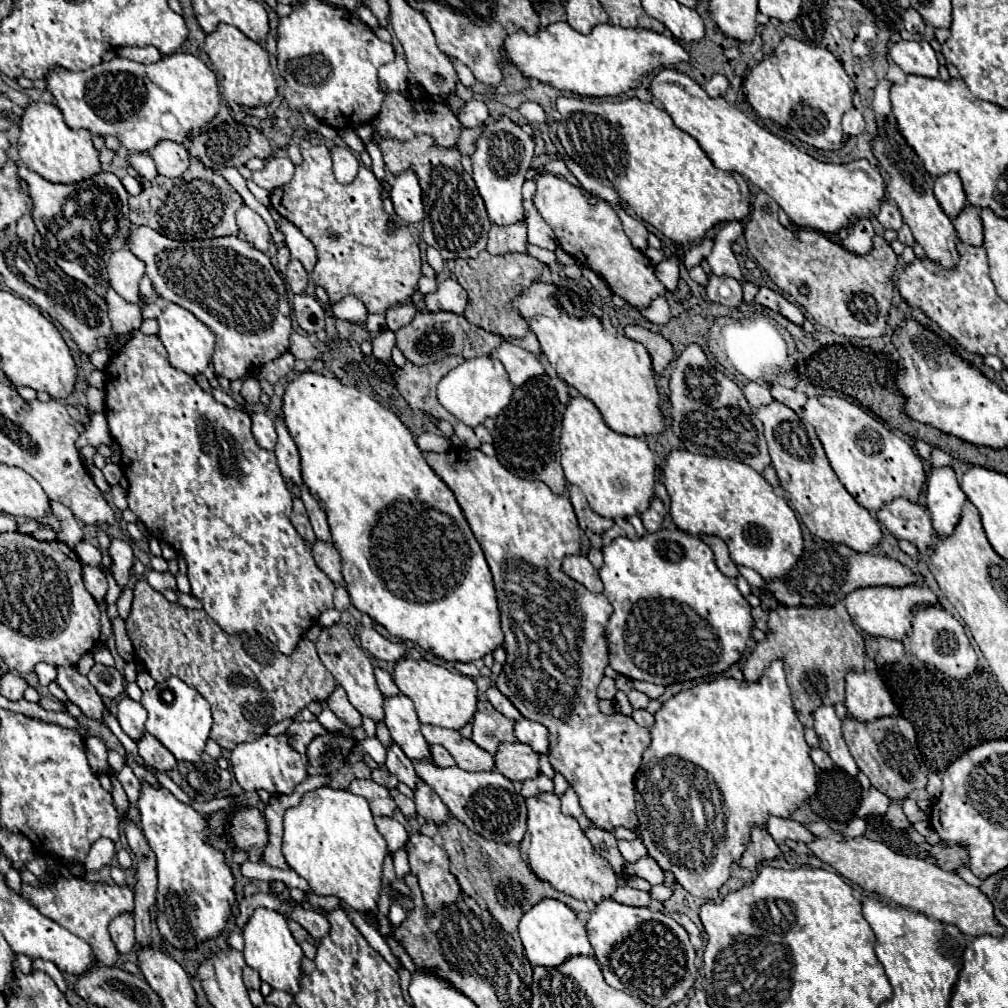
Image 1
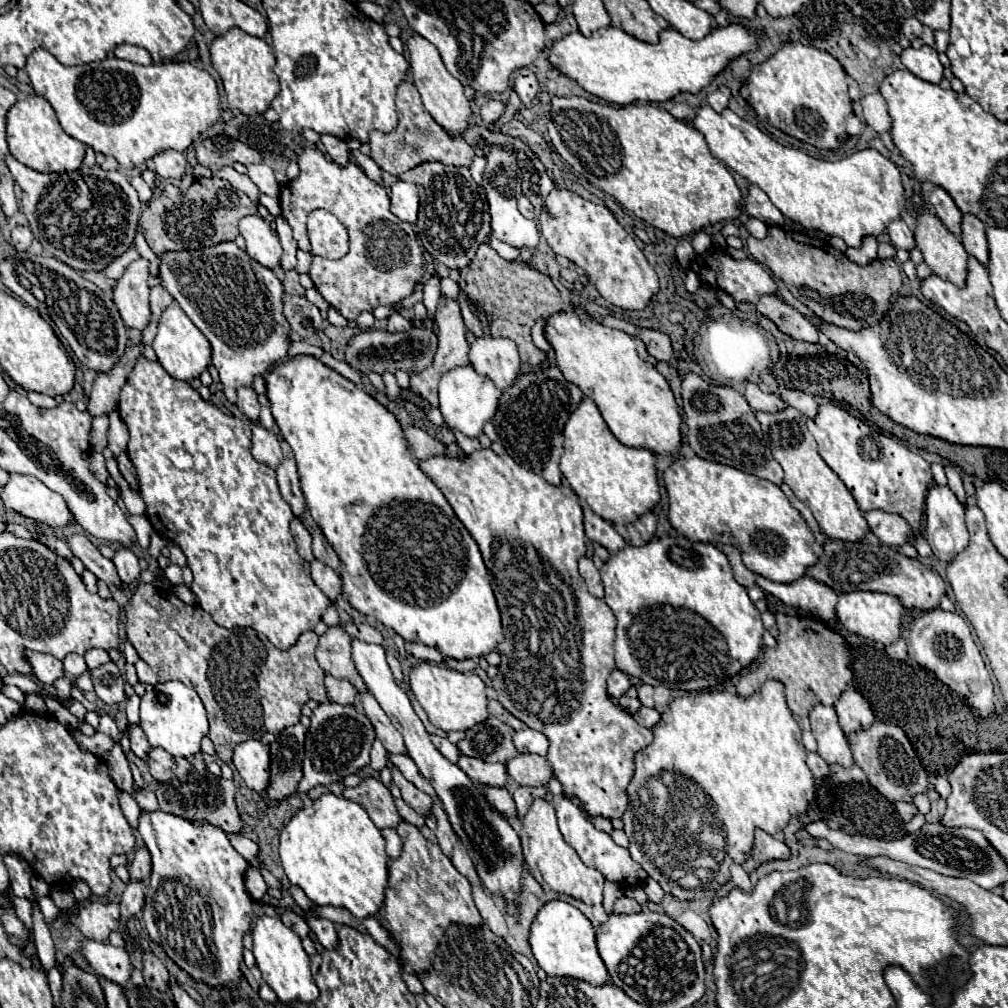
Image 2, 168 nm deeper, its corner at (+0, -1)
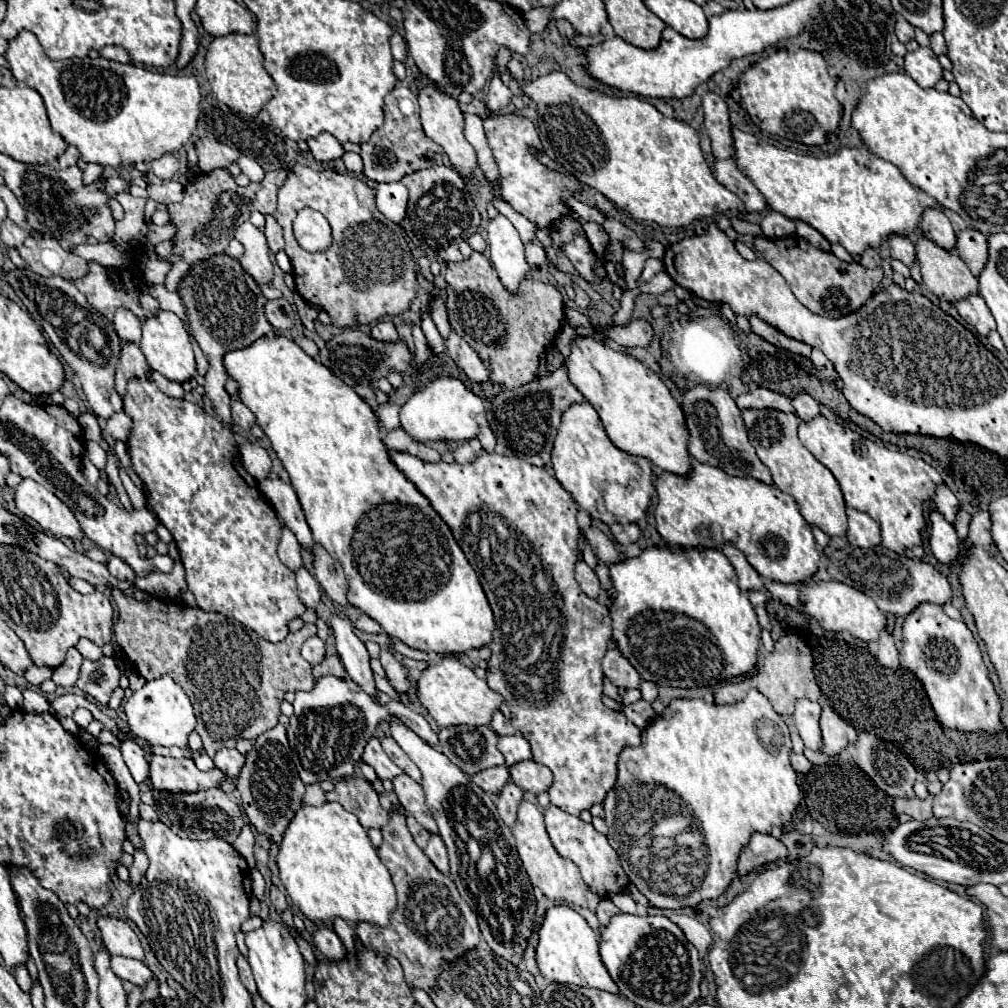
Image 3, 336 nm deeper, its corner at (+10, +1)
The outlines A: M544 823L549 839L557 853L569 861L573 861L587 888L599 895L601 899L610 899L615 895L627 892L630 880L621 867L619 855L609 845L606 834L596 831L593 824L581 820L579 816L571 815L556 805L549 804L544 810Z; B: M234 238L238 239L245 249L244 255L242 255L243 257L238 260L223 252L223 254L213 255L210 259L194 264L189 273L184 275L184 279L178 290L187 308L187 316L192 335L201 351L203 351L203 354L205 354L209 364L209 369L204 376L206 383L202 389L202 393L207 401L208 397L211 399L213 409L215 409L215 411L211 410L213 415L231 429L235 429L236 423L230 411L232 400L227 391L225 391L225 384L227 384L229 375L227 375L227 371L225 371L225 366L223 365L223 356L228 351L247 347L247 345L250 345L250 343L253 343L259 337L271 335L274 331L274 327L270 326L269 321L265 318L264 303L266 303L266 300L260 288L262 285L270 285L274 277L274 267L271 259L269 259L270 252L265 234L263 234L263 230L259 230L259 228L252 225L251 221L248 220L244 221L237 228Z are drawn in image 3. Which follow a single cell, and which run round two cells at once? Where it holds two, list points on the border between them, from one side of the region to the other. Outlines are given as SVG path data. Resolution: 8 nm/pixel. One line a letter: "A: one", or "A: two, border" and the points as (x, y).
A: one
B: two, border (238, 260), (243, 270), (259, 286)

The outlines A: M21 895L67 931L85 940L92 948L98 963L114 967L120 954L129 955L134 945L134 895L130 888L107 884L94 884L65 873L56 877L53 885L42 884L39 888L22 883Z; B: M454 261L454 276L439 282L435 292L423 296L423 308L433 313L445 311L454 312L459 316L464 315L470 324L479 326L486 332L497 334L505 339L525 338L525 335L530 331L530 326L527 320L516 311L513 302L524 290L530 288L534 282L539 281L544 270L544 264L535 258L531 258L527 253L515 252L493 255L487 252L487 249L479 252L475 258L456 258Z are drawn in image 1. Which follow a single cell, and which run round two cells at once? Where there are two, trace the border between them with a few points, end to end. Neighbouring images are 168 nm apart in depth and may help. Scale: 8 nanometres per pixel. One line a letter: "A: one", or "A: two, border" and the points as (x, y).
A: two, border (131, 912), (122, 911), (107, 927), (111, 941), (119, 954)
B: two, border (455, 276), (467, 295), (467, 302), (463, 310), (464, 314)

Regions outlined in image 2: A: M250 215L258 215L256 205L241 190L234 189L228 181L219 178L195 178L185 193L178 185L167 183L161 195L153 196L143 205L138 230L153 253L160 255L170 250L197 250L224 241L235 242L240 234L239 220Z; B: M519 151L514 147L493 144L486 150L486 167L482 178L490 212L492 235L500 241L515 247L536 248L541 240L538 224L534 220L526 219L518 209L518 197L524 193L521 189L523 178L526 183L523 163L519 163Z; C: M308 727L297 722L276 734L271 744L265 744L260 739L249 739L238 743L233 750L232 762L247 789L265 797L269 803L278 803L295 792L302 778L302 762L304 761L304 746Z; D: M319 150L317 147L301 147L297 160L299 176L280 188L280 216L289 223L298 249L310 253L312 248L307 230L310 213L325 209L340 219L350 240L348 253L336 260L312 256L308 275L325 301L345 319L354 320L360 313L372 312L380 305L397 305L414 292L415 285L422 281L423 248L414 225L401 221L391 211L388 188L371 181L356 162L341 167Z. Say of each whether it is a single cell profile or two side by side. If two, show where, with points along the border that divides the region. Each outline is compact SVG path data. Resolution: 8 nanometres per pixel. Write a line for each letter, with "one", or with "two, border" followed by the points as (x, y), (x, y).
A: one
B: one
C: two, border (270, 744), (270, 783), (265, 791), (265, 796)
D: one

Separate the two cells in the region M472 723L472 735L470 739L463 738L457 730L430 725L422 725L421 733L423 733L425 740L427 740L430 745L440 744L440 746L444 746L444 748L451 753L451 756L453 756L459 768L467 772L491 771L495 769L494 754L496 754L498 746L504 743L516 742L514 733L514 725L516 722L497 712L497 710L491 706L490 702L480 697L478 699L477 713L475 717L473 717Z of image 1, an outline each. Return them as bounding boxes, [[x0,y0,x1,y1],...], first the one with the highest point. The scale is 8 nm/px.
[[470,698,516,754],[421,725,495,772]]

